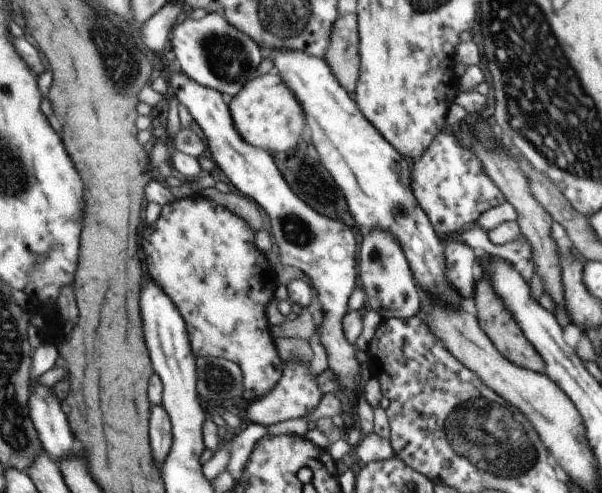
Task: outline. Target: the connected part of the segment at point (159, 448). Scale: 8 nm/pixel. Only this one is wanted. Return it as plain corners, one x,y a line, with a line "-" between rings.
153,405
150,423
152,438
153,461
161,470
163,463
169,459
174,442
173,422
165,407

